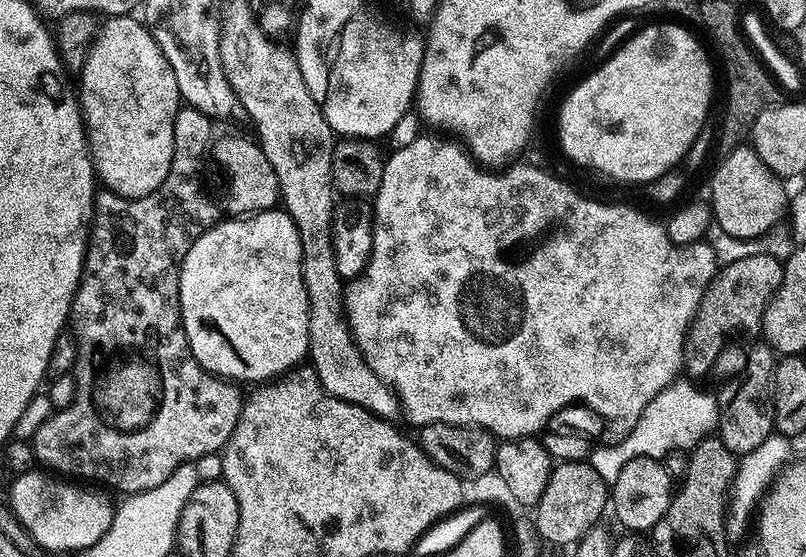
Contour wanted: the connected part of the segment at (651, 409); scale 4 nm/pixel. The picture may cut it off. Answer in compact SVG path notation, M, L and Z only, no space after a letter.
M677 378L662 389L642 410L638 422L634 422L634 430L622 438L622 442L593 447L590 463L594 470L598 470L598 478L602 478L608 485L612 485L618 478L618 470L630 462L635 456L649 456L663 461L664 456L671 452L687 453L696 448L704 439L711 437L718 428L718 400L708 392L695 388L693 381L688 378Z

